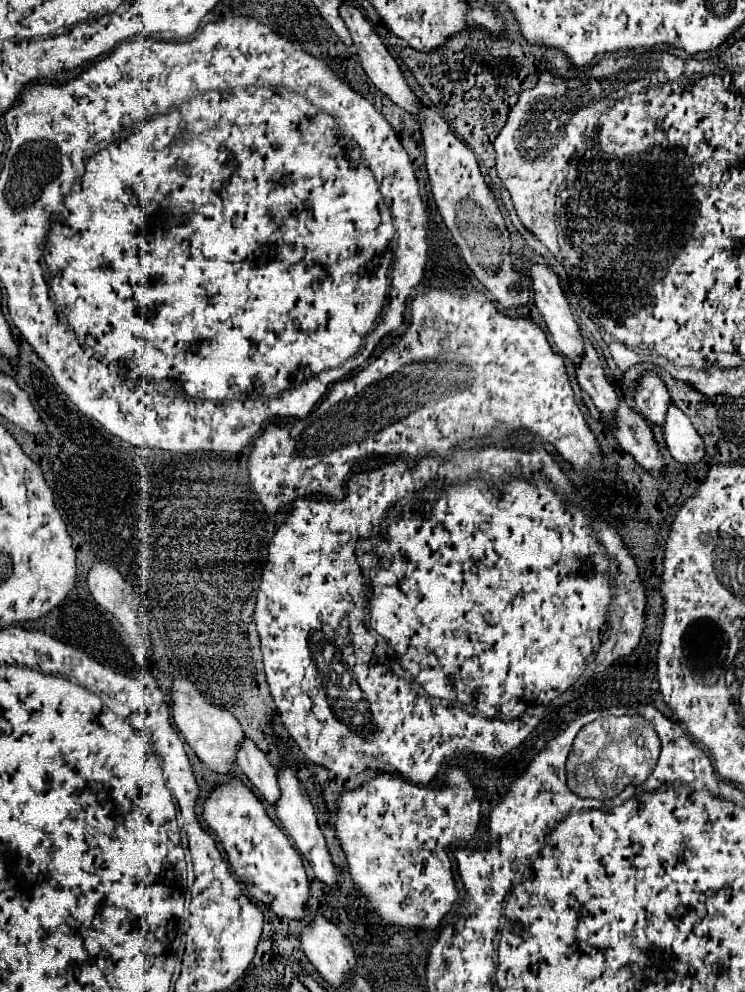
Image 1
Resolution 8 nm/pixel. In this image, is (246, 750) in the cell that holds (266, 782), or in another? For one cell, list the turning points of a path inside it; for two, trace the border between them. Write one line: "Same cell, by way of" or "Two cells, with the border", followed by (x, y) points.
Same cell, by way of (264, 764)

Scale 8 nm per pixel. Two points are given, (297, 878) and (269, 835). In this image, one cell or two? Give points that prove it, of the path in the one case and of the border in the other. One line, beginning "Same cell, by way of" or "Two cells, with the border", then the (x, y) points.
Same cell, by way of (299, 876), (274, 872)

